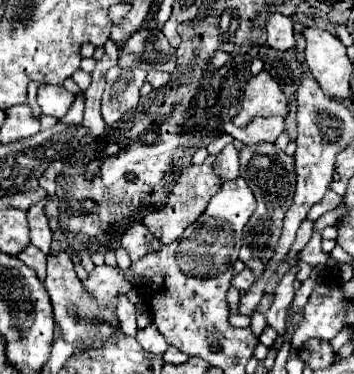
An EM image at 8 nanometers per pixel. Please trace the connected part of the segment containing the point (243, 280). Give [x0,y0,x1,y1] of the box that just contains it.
[231,267,255,291]

